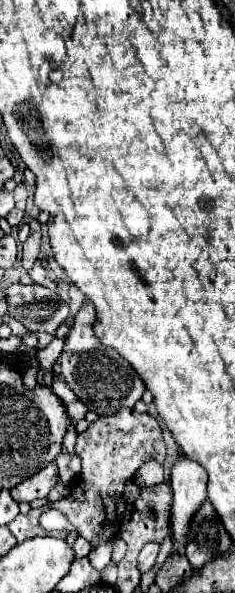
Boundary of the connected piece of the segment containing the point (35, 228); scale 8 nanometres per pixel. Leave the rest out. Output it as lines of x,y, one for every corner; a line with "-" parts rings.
33,218
29,222
31,226
31,234
29,238
23,242
23,256
21,256
21,266
25,270
31,270
33,262
37,260
37,254
39,254
39,240
41,240
41,224
37,222
37,218

